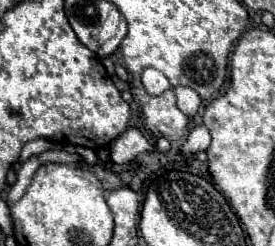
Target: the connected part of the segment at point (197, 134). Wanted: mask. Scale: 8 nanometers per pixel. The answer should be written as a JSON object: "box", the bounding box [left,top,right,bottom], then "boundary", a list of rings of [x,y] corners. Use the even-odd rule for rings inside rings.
{"box":[182,126,210,154],"boundary":[[[194,126],[190,136],[186,138],[186,144],[182,148],[184,154],[190,154],[190,152],[198,152],[198,150],[206,150],[208,144],[210,144],[210,134],[208,134],[208,142],[206,142],[206,134],[208,128],[206,126]]]}

